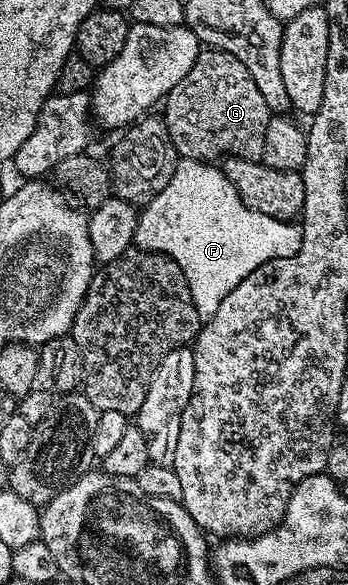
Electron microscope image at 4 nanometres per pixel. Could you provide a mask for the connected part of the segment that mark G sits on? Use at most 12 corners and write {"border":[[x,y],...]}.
{"border":[[200,49],[162,106],[180,158],[262,159],[249,68]]}

